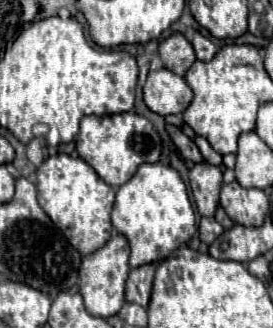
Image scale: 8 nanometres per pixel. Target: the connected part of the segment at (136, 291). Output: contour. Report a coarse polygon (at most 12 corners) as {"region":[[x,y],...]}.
{"region":[[156,265],[130,269],[126,301],[148,305]]}

